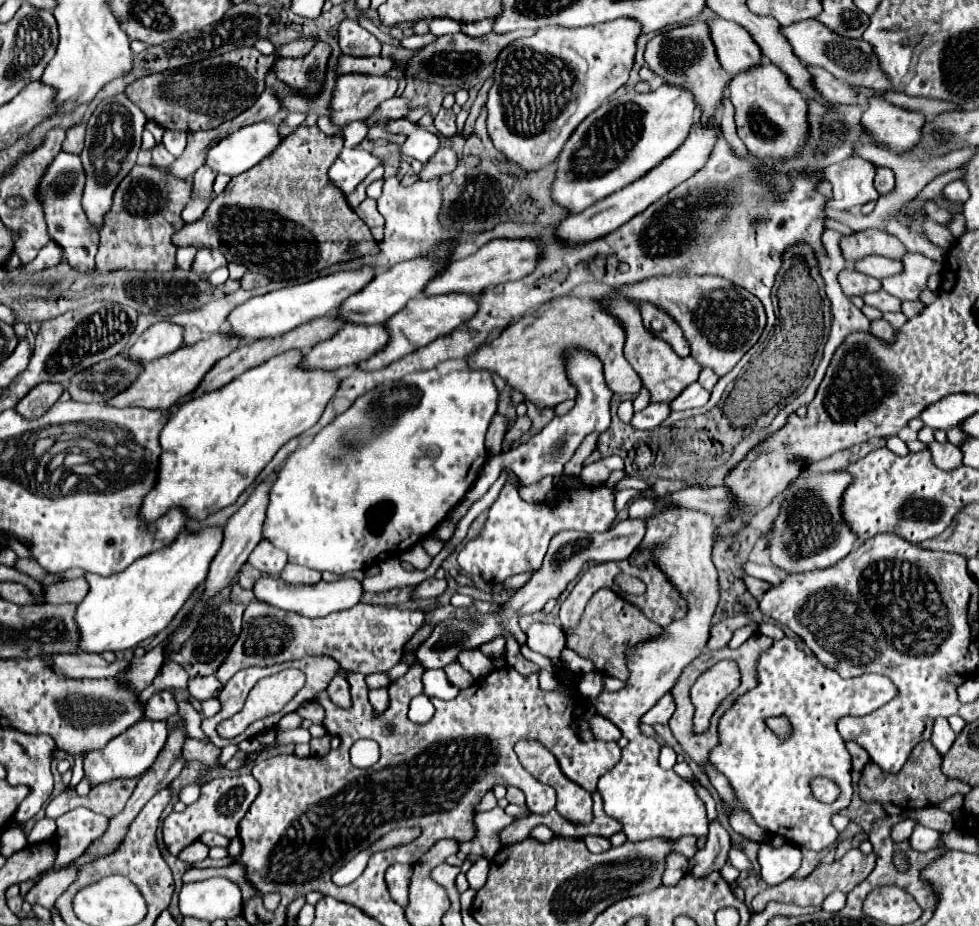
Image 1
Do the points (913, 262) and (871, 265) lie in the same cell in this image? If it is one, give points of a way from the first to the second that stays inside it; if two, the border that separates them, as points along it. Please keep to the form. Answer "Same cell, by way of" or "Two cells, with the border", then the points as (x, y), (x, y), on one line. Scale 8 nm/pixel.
Two cells, with the border (881, 280), (887, 279), (888, 277), (893, 277), (894, 275), (899, 275), (900, 273), (902, 273), (902, 271), (904, 271), (904, 262), (901, 259)

